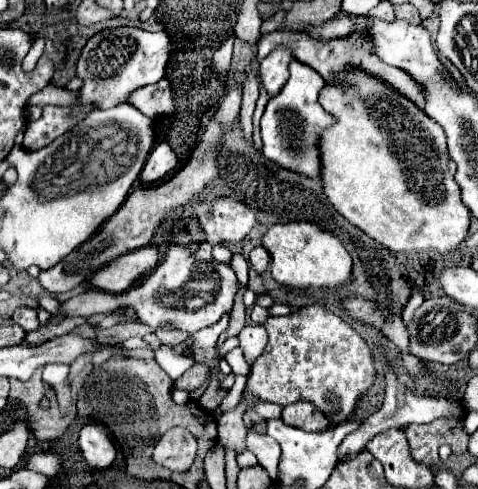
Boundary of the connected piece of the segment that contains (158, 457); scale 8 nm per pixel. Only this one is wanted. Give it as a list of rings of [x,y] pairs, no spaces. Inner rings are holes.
[[[171,428],[156,444],[153,460],[171,471],[185,472],[193,464],[197,440],[185,428]]]

